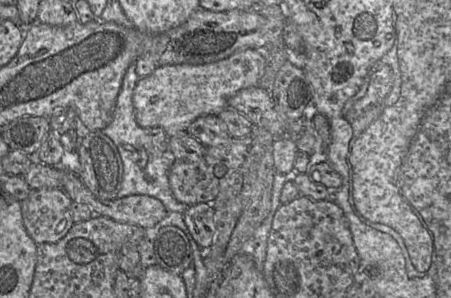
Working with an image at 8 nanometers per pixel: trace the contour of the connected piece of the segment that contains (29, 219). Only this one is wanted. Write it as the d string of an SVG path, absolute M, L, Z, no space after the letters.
M31 189L28 197L21 201L22 219L25 229L34 242L56 243L71 229L74 222L71 214L72 200L63 189Z

